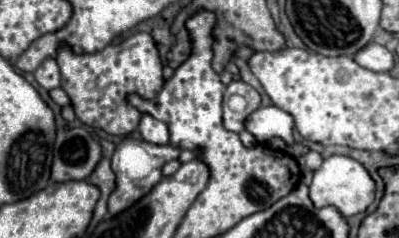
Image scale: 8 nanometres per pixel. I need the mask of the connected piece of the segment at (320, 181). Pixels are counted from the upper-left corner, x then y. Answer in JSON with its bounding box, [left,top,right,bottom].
[309,155,375,217]

